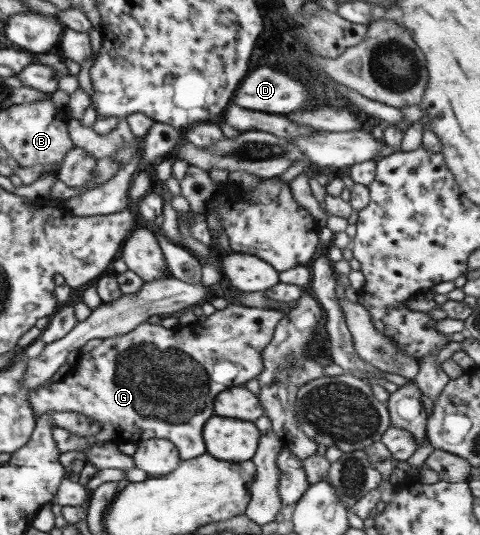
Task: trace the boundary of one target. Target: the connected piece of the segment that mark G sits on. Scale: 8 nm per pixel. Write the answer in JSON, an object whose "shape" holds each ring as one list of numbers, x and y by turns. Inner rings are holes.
{"shape":[[231,303,226,309,217,310,206,321,195,321,189,325,177,325,165,329,162,325,141,323,133,332,105,339,90,339,79,350,79,358,71,365,65,377,45,388,29,393,29,404,33,406,35,418,49,412,73,411,97,420,101,430,97,435,79,437,65,428,51,429,59,453,85,451,91,444,101,442,138,443,151,438,172,441,179,449,180,459,193,459,205,453,201,429,213,415,213,401,227,387,245,386,243,383,257,378,263,372,261,351,269,345,276,326,288,315,287,310,267,310,239,307]]}

